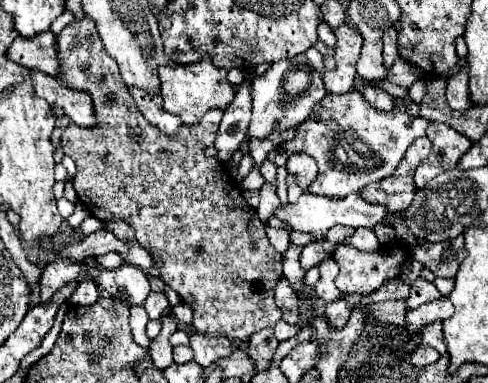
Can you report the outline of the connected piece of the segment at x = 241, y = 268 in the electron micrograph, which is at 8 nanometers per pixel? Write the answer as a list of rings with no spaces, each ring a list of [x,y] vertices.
[[[84,16],[82,20],[72,20],[56,36],[56,46],[60,62],[56,78],[72,90],[90,94],[94,104],[96,124],[92,128],[68,124],[62,130],[62,150],[78,166],[72,182],[84,210],[100,222],[122,220],[134,228],[136,240],[152,254],[164,284],[176,290],[178,296],[192,306],[192,328],[196,332],[226,336],[230,340],[248,340],[256,330],[272,328],[282,318],[282,312],[274,302],[274,288],[282,278],[282,256],[270,246],[258,212],[246,204],[242,188],[232,180],[226,164],[206,156],[206,148],[214,144],[224,111],[209,110],[200,124],[182,126],[176,138],[168,138],[136,110],[136,104],[120,78],[118,64],[104,52],[92,18]]]

